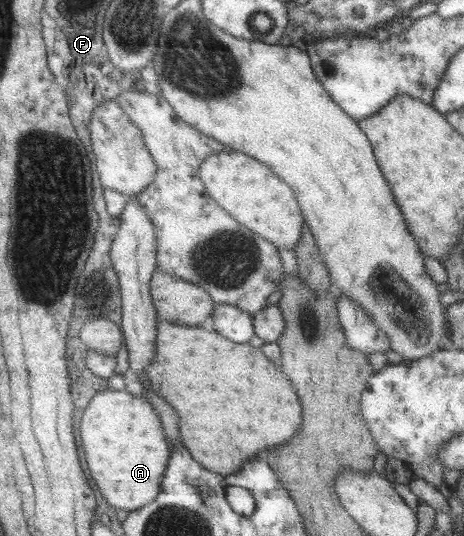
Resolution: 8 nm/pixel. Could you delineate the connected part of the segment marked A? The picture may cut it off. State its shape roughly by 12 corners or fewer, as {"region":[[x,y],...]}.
{"region":[[96,395],[81,422],[113,508],[159,497],[173,453],[149,399]]}

